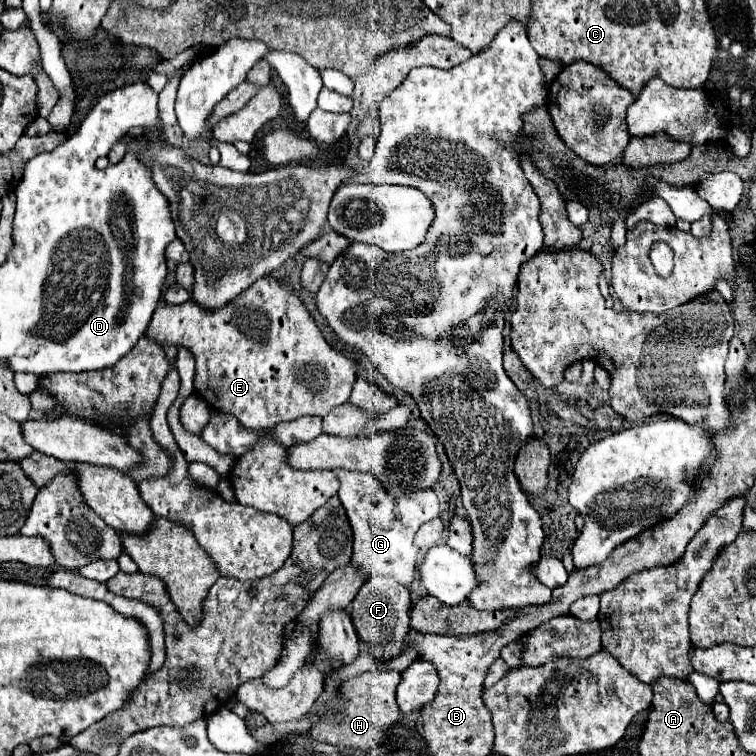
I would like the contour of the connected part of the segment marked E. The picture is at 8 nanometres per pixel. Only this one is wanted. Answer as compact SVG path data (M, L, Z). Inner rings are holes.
M271 275L257 279L251 287L241 291L235 301L219 309L203 309L195 299L181 305L159 303L145 337L161 347L181 345L189 349L195 357L197 395L201 395L213 411L229 413L237 417L245 429L253 431L269 431L279 423L293 421L303 415L325 417L333 407L351 397L351 389L357 379L357 363L335 351L323 339L319 327L305 309L303 299L289 285L289 281Z

